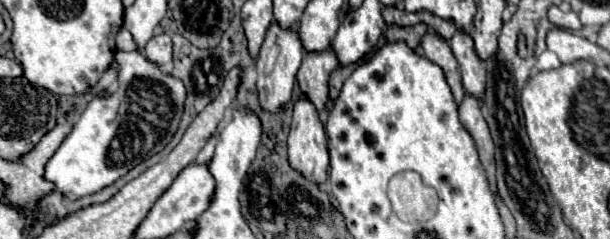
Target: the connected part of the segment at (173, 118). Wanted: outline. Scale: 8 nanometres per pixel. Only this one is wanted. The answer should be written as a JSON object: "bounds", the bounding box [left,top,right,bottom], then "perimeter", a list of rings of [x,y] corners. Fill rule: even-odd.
{"bounds":[43,50,185,200],"perimeter":[[[117,50],[115,60],[121,78],[119,90],[109,98],[95,96],[45,164],[43,178],[55,184],[53,192],[69,200],[79,200],[111,186],[147,156],[159,154],[171,142],[183,114],[185,86],[181,80],[163,74],[139,52]]]}

